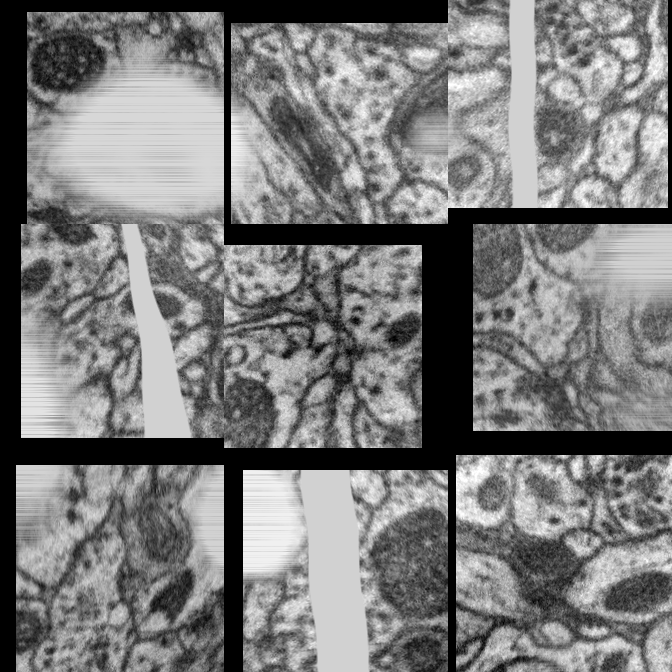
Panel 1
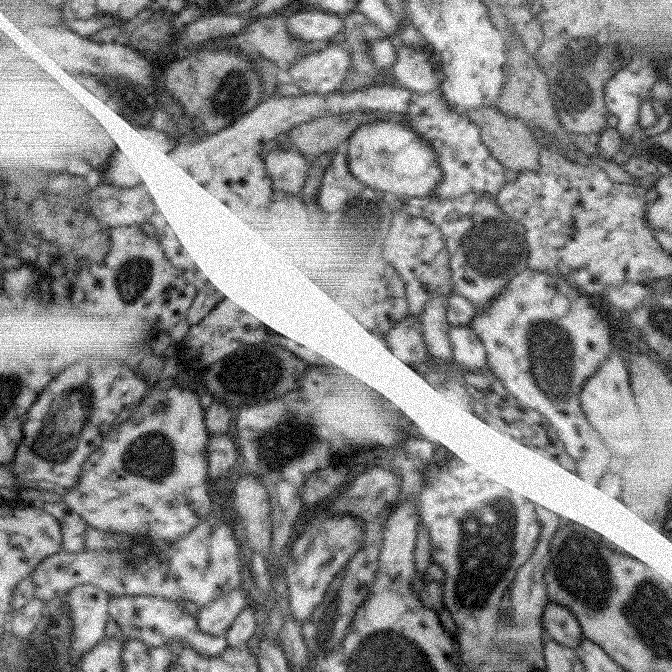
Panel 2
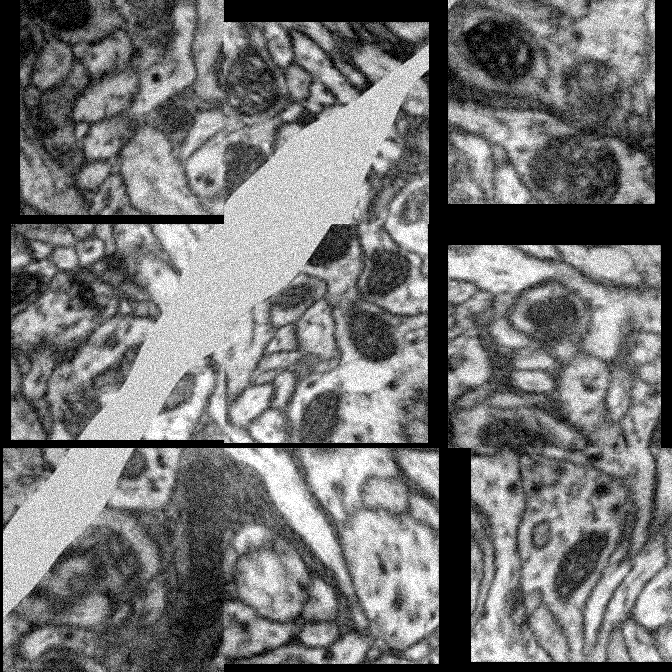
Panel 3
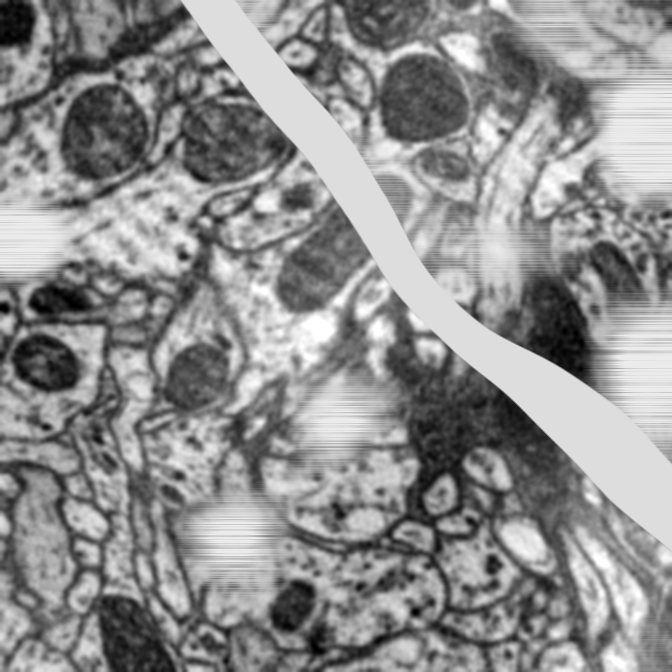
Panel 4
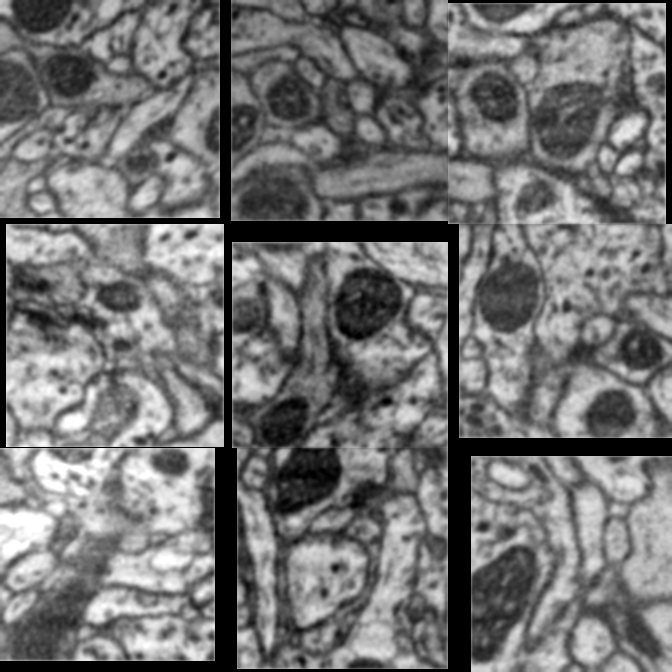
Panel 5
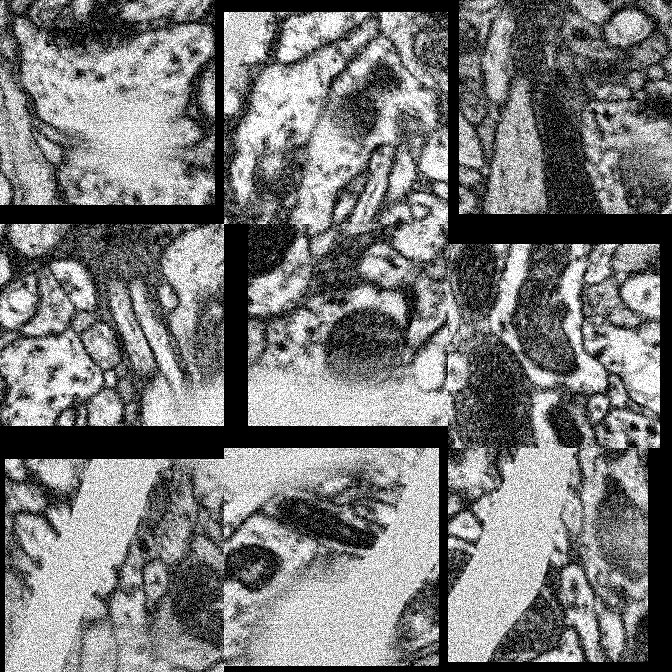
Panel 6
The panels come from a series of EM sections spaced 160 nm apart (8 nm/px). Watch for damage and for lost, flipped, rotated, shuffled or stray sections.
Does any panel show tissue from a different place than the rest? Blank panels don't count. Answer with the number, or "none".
none

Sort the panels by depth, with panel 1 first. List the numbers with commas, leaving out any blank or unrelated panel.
1, 2, 5, 3, 4, 6

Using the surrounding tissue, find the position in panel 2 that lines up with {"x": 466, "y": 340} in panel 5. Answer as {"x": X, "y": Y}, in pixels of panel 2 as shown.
{"x": 449, "y": 293}

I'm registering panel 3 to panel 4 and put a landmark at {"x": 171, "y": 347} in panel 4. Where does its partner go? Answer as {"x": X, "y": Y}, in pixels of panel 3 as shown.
{"x": 540, "y": 410}

